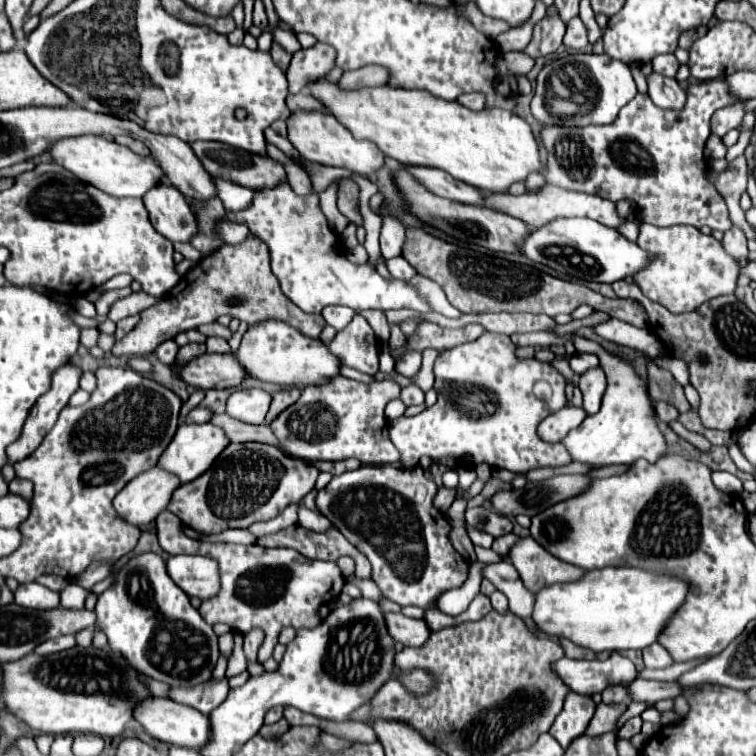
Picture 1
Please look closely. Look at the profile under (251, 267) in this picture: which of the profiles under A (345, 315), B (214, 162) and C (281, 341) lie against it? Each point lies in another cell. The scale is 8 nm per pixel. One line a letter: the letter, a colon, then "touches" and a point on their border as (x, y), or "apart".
A: touches (323, 319)
B: apart
C: touches (286, 322)

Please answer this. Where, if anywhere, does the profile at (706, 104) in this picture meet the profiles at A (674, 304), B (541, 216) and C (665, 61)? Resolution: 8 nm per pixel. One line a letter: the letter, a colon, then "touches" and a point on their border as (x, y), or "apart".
A: touches (671, 225)
B: touches (581, 191)
C: apart

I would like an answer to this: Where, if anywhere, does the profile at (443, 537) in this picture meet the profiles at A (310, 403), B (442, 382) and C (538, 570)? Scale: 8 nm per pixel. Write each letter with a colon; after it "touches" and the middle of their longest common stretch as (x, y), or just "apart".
A: touches (390, 463)
B: touches (409, 468)
C: apart

